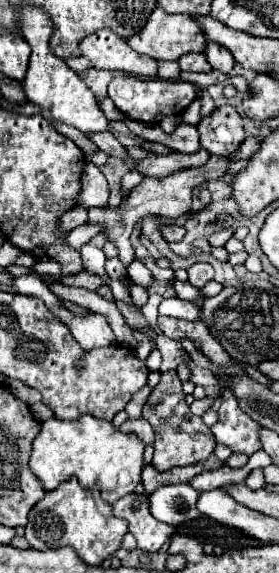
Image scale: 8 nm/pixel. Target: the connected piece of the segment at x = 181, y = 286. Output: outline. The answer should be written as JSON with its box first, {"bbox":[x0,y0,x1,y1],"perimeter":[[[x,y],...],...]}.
{"bbox":[168,279,202,301],"perimeter":[[[172,279],[172,281],[168,283],[168,287],[176,291],[176,297],[178,297],[178,299],[196,301],[196,299],[202,297],[202,291],[200,291],[200,289],[196,289],[196,287],[190,285],[190,283],[182,283],[182,281],[178,281],[178,279]]]}

